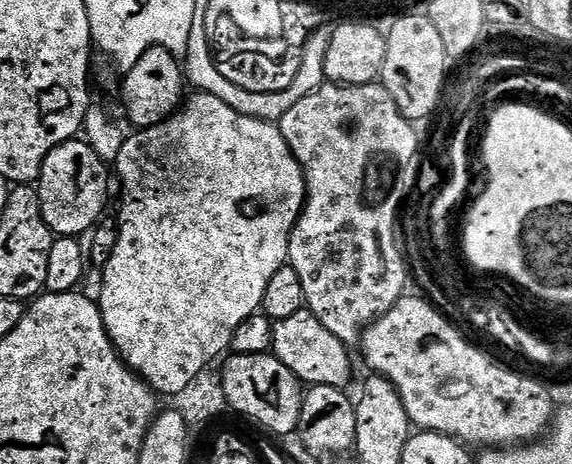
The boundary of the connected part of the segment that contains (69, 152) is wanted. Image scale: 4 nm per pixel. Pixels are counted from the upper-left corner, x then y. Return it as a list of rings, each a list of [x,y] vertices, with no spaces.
[[[72,139],[49,151],[41,167],[37,188],[43,218],[52,234],[60,237],[90,234],[108,212],[107,200],[111,197],[111,181],[113,185],[108,162],[102,161],[86,140]]]

